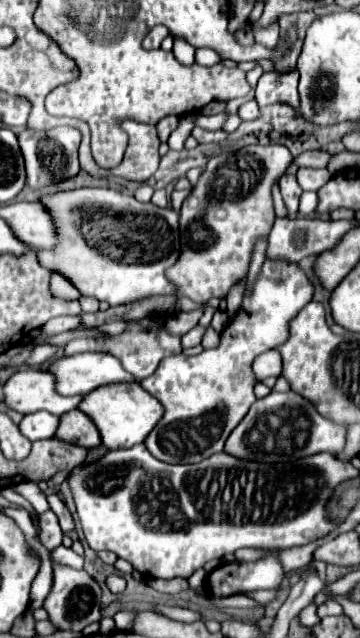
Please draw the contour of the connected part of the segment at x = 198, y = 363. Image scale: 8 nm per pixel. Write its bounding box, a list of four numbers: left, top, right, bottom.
[140,261,314,463]

